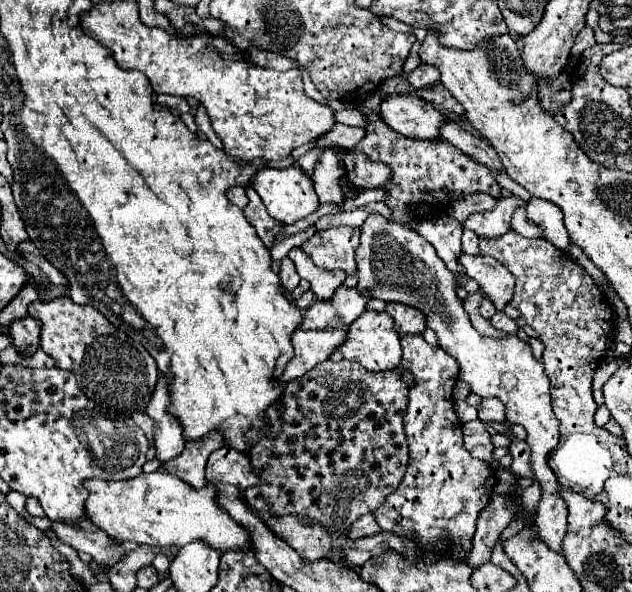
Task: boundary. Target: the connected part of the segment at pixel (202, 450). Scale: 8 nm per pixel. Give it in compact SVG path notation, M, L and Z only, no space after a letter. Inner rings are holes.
M213 430L209 434L205 434L203 438L199 440L185 440L185 450L163 464L163 468L181 478L183 482L187 482L189 486L193 486L195 490L199 490L201 486L205 486L205 464L207 464L207 458L213 450L221 448L225 442L223 434L219 430Z

